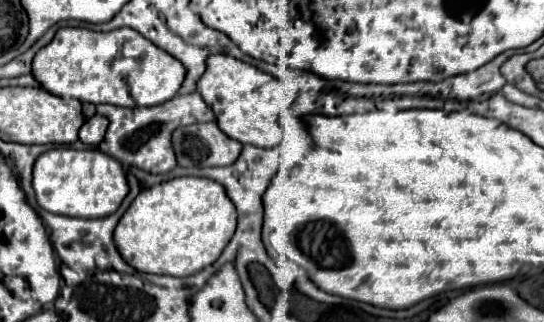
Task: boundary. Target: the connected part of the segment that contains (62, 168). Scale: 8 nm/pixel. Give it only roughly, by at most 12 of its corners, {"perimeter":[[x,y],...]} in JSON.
{"perimeter":[[57,147],[33,165],[37,205],[115,213],[129,185],[99,149]]}

